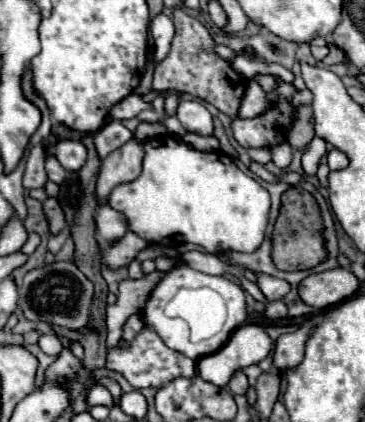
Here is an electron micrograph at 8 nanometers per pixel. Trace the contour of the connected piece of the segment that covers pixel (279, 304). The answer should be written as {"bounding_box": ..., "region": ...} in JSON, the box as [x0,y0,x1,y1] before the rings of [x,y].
{"bounding_box":[265,300,287,320],"region":[[[277,300],[277,302],[271,302],[267,304],[267,310],[265,310],[265,316],[271,318],[271,320],[281,320],[287,316],[287,306],[283,300]]]}

